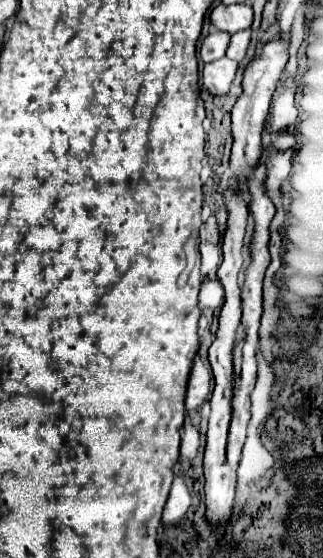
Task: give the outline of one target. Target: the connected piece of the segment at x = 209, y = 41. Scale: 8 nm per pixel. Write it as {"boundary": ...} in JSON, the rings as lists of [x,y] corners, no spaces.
{"boundary":[[[211,31],[201,43],[201,59],[209,63],[209,61],[223,57],[229,45],[229,37],[231,35],[227,31]]]}

